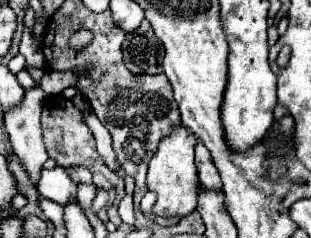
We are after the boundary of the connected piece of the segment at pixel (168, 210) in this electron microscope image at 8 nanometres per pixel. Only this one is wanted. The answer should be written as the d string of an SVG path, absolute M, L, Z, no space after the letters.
M177 127L175 133L161 141L157 155L149 161L149 173L147 173L147 189L157 193L157 201L145 217L153 221L153 217L185 217L191 211L195 211L197 203L197 169L195 169L195 159L193 159L193 147L197 139L191 135L189 129Z

